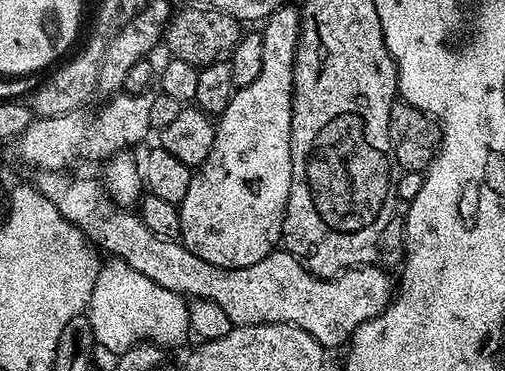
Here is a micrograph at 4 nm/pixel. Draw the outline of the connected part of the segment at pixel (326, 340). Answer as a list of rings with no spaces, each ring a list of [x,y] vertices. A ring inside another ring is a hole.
[[[43,171],[39,175],[42,177],[36,180],[37,188],[55,204],[68,222],[74,223],[83,232],[94,248],[103,253],[106,251],[107,257],[128,262],[132,270],[140,270],[140,274],[152,278],[152,282],[156,282],[156,286],[164,286],[164,290],[177,292],[183,298],[210,300],[224,310],[234,326],[295,324],[300,330],[312,334],[312,338],[316,338],[316,342],[320,342],[323,349],[330,350],[330,348],[340,347],[341,344],[345,345],[355,328],[360,327],[365,320],[380,315],[392,299],[390,280],[385,276],[387,273],[378,266],[351,268],[350,271],[341,272],[333,278],[323,278],[313,276],[300,260],[285,250],[269,252],[264,258],[260,258],[260,262],[252,262],[252,266],[243,268],[212,266],[212,262],[204,262],[204,258],[196,258],[192,250],[182,245],[181,239],[161,236],[148,230],[141,215],[111,202],[105,187],[97,179],[94,181],[86,176],[78,176],[73,180],[66,175],[70,174],[63,174],[61,171]]]

